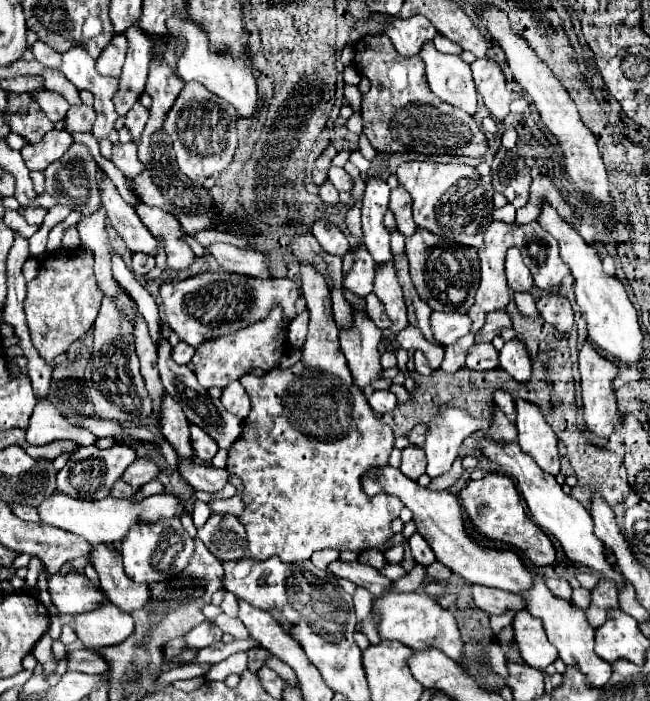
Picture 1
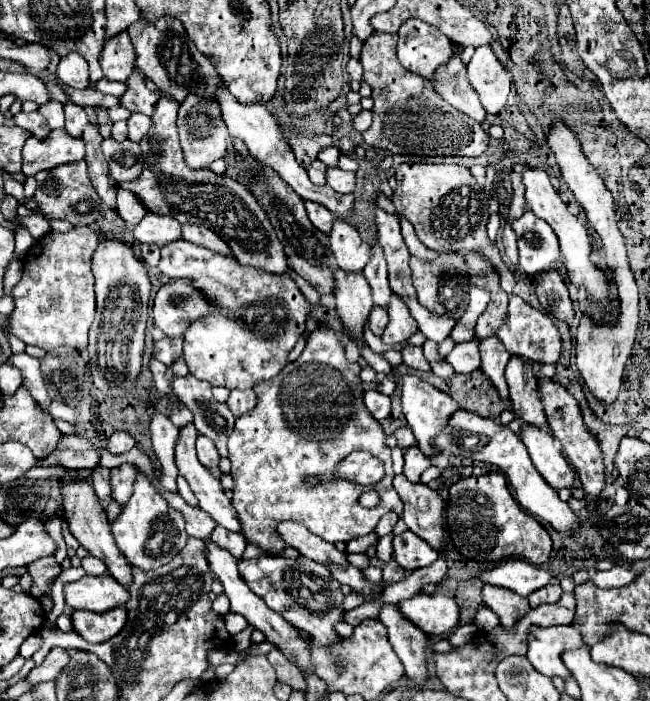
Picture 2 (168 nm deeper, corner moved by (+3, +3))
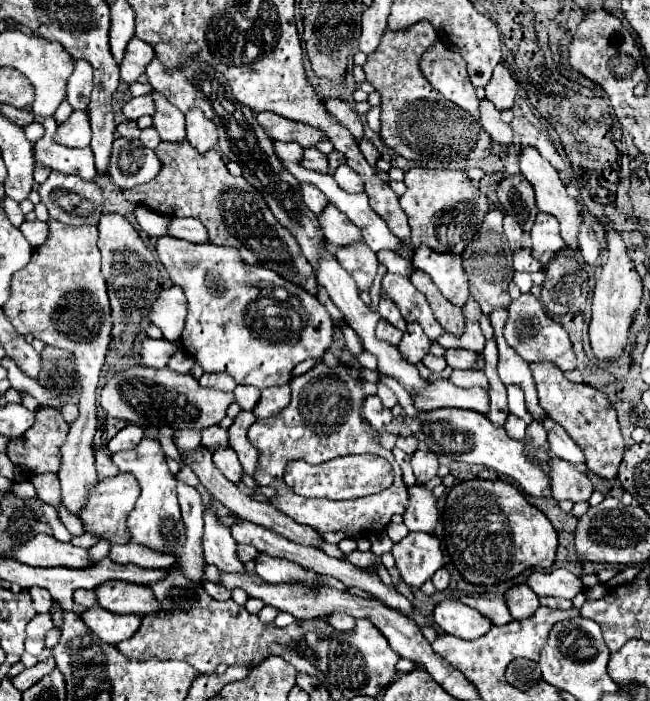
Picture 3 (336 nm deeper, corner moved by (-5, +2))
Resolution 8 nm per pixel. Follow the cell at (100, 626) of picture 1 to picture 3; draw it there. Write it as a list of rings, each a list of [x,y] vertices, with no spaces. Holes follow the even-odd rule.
[[[93,605],[81,615],[83,623],[105,643],[117,645],[119,641],[131,639],[135,631],[141,627],[139,615],[115,615],[111,611],[103,611],[103,607]]]

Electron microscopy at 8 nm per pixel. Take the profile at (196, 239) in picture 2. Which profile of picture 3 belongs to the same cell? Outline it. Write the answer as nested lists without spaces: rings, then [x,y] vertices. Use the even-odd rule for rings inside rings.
[[[171,217],[169,219],[169,227],[167,227],[167,235],[177,237],[177,239],[185,239],[191,243],[207,243],[207,229],[199,223],[199,219],[193,217]]]

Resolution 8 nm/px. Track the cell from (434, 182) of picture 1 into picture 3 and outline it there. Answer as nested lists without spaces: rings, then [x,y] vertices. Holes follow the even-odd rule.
[[[413,167],[405,173],[405,185],[407,191],[399,201],[409,217],[411,245],[415,249],[425,245],[439,253],[459,255],[475,237],[475,231],[489,209],[489,199],[469,181],[465,171]]]

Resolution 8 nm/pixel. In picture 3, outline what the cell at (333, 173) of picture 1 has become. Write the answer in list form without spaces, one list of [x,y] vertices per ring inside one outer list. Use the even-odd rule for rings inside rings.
[[[347,163],[339,165],[339,169],[335,171],[333,177],[339,183],[339,187],[345,189],[347,193],[361,193],[363,191],[363,179]]]

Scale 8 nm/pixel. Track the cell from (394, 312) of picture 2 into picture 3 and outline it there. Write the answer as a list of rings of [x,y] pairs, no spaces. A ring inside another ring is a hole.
[[[411,323],[411,325],[407,325],[407,331],[403,333],[403,339],[397,349],[403,355],[403,359],[417,365],[429,353],[429,347],[431,347],[431,341],[423,333],[423,329],[419,325]]]

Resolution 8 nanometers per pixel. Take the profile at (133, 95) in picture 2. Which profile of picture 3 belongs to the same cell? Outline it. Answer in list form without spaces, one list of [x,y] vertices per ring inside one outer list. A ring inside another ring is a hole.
[[[153,91],[155,97],[155,115],[153,115],[153,125],[159,131],[161,141],[167,143],[183,143],[185,141],[185,119],[183,113],[173,107],[163,95],[157,95],[157,91]]]

